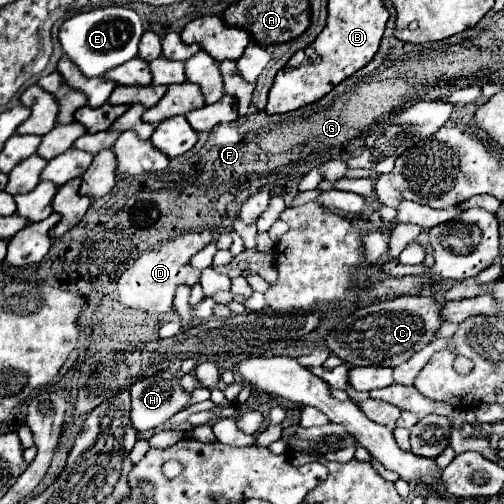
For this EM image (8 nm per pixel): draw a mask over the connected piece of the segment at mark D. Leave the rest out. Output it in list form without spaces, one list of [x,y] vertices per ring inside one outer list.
[[[190,232],[184,236],[178,236],[166,244],[162,244],[156,250],[150,250],[142,254],[132,268],[128,268],[120,280],[118,280],[118,294],[120,294],[120,304],[136,310],[144,310],[148,314],[166,314],[172,310],[174,294],[178,286],[188,286],[192,288],[194,284],[200,282],[200,270],[190,266],[190,258],[200,252],[204,246],[212,242],[212,232]]]

